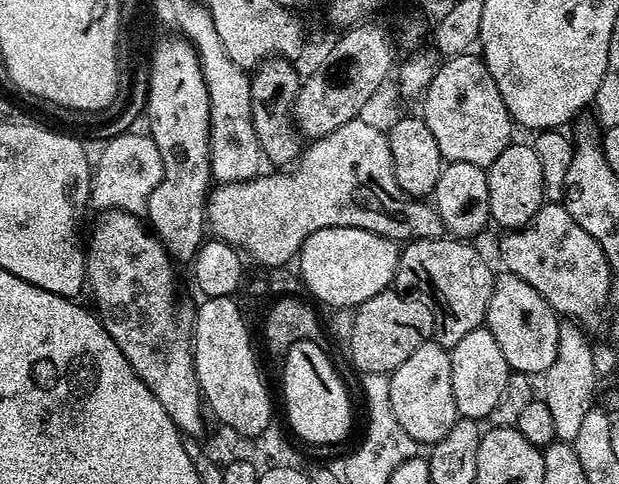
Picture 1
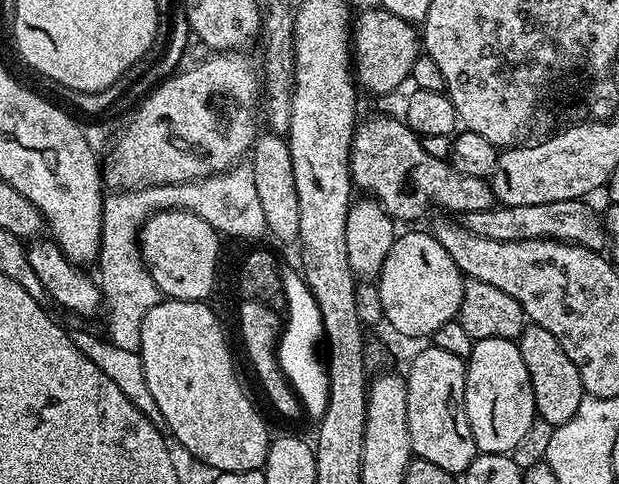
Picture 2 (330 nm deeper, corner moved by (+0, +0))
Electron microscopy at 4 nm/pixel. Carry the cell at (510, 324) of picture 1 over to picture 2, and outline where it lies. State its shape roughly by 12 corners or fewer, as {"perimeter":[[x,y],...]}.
{"perimeter":[[525,323],[518,343],[537,417],[570,422],[586,394],[558,338]]}

